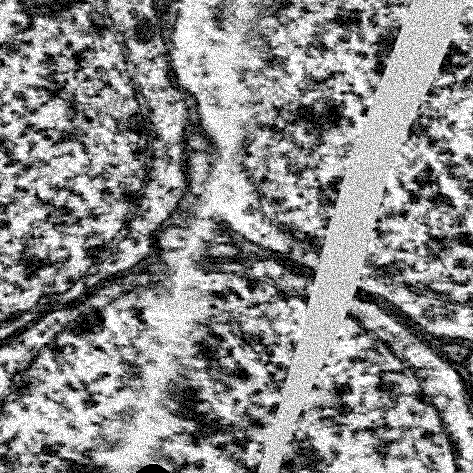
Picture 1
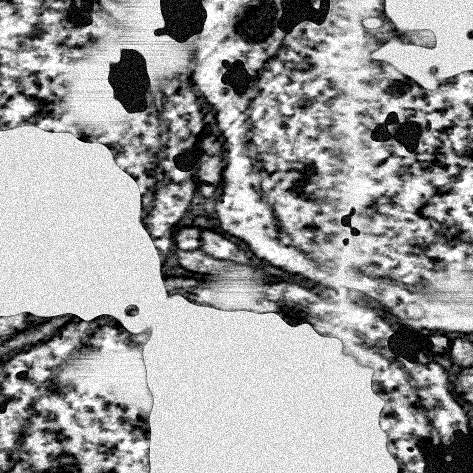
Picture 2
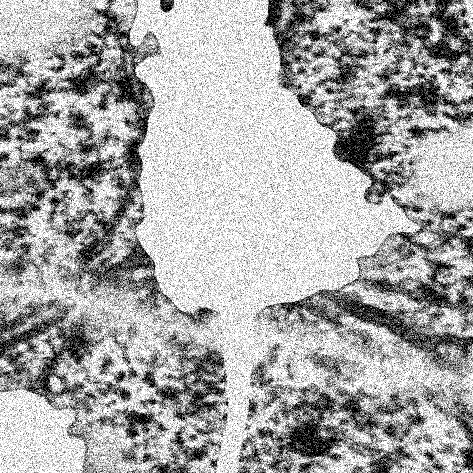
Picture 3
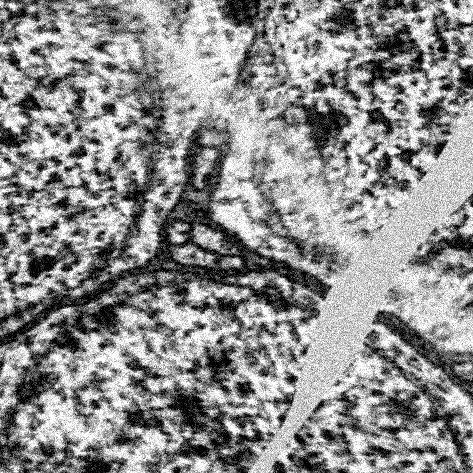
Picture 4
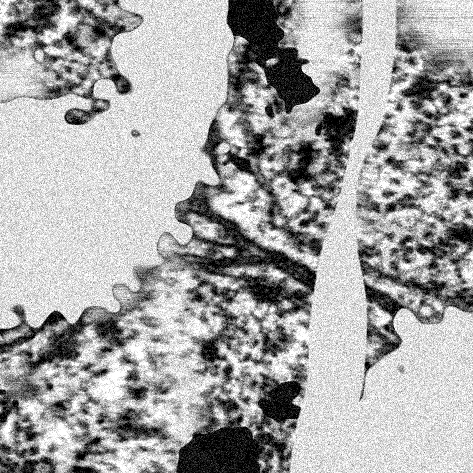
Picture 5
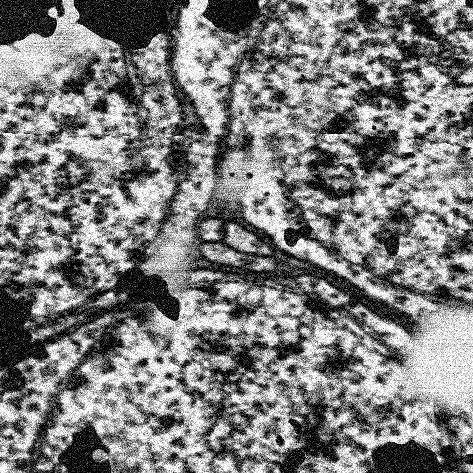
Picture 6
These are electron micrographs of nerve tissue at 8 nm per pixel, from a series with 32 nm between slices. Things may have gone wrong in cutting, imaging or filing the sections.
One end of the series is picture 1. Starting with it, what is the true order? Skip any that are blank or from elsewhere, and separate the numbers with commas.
1, 4, 5, 2, 6, 3

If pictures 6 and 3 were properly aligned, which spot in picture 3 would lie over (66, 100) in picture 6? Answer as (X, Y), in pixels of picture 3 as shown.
(70, 99)

